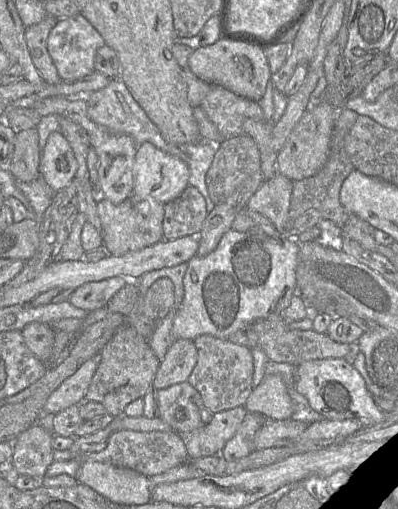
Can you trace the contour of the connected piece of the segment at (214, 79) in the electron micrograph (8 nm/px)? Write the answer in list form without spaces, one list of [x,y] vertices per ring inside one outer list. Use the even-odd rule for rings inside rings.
[[[218,39],[212,45],[194,49],[188,60],[188,67],[195,76],[211,85],[219,85],[254,101],[259,101],[263,97],[272,75],[265,50],[226,39]]]

